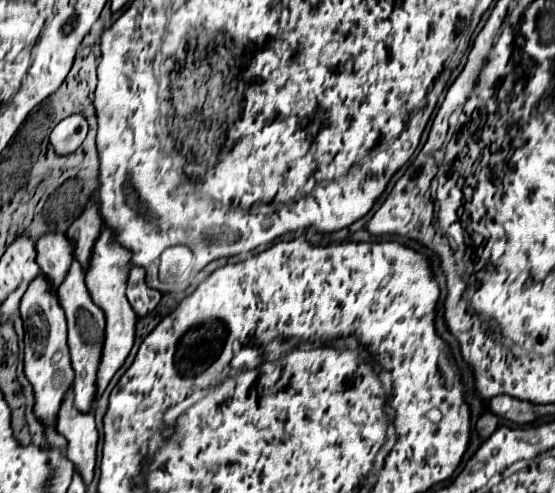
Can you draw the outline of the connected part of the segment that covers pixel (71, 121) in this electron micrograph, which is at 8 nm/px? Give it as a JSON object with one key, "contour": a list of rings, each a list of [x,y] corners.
{"contour":[[[70,114],[50,134],[50,142],[58,154],[72,154],[86,138],[88,122],[82,114]]]}

